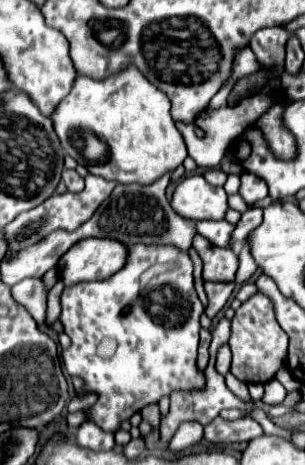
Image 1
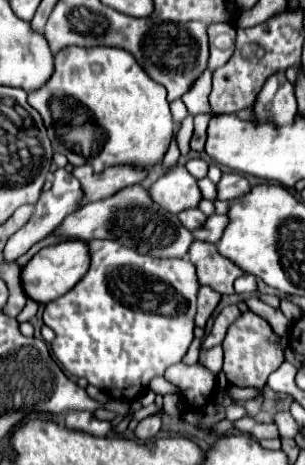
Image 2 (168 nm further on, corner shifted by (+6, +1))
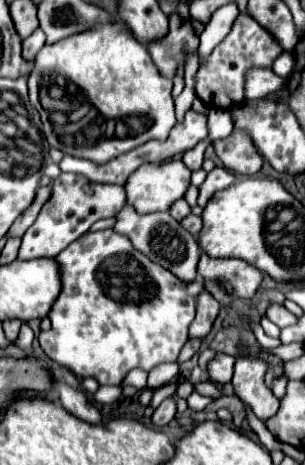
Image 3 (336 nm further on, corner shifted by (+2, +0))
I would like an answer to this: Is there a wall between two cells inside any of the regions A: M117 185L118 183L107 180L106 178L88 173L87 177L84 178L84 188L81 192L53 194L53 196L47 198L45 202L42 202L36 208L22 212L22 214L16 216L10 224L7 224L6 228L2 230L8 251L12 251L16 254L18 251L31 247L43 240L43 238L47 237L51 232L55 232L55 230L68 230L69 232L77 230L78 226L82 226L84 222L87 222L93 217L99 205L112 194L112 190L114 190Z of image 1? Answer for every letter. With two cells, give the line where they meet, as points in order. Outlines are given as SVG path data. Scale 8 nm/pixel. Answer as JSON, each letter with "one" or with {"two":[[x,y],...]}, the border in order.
{"A":"one"}

